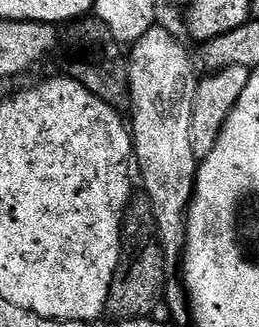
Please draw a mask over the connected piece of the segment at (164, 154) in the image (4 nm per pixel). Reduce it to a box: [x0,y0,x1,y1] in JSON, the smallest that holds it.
[129,24,197,264]

